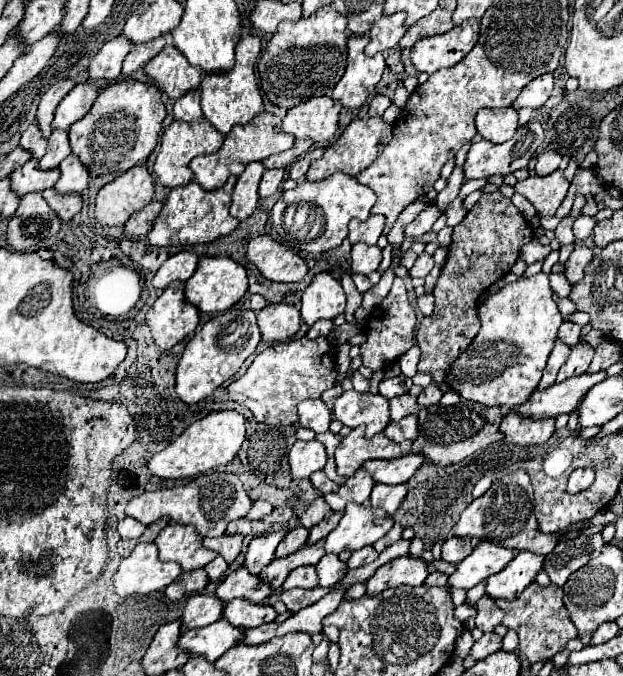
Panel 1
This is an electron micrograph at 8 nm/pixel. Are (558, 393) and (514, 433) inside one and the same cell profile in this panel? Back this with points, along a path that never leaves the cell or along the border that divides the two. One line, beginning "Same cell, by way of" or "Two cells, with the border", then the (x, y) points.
Two cells, with the border (518, 409), (518, 413), (525, 415), (526, 417), (533, 417), (536, 419), (556, 417)

